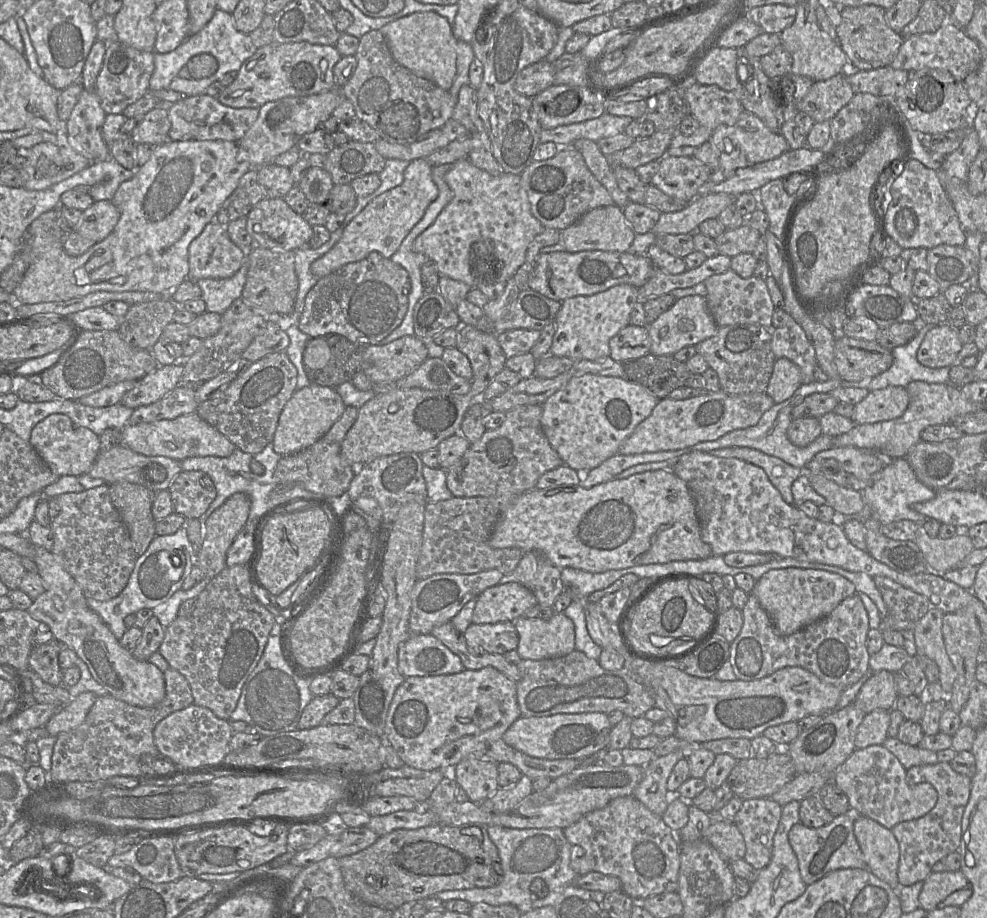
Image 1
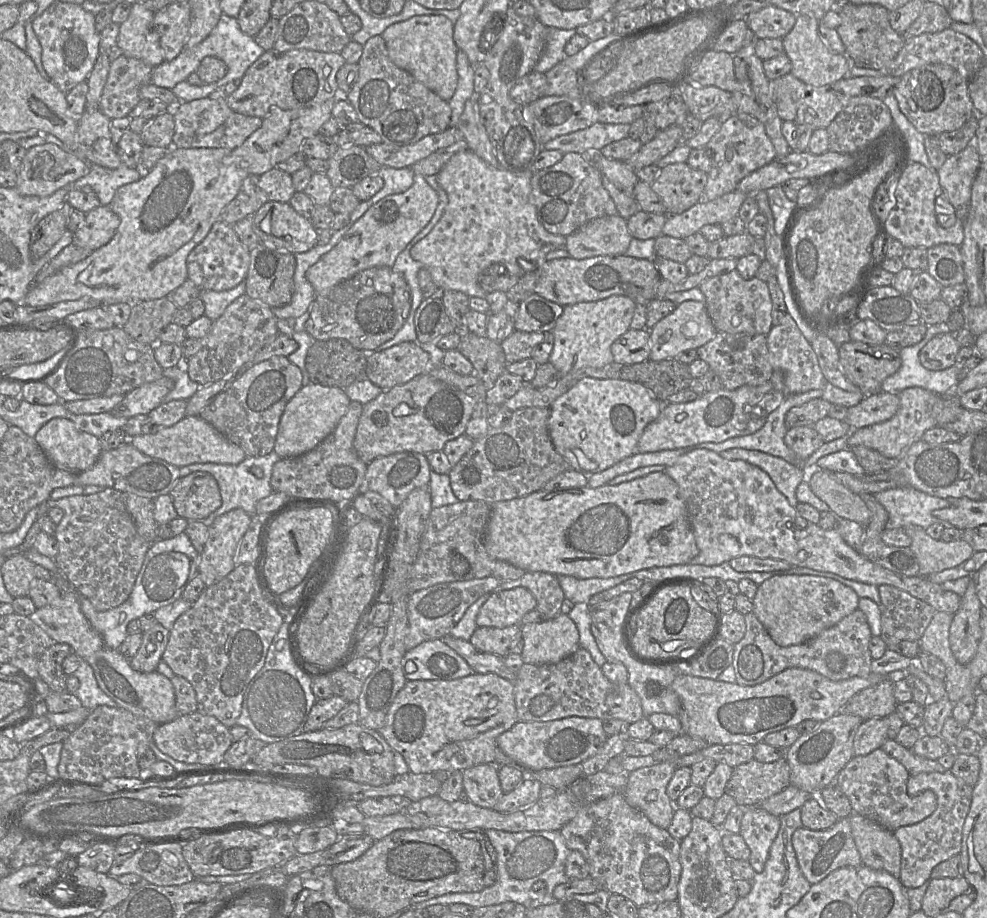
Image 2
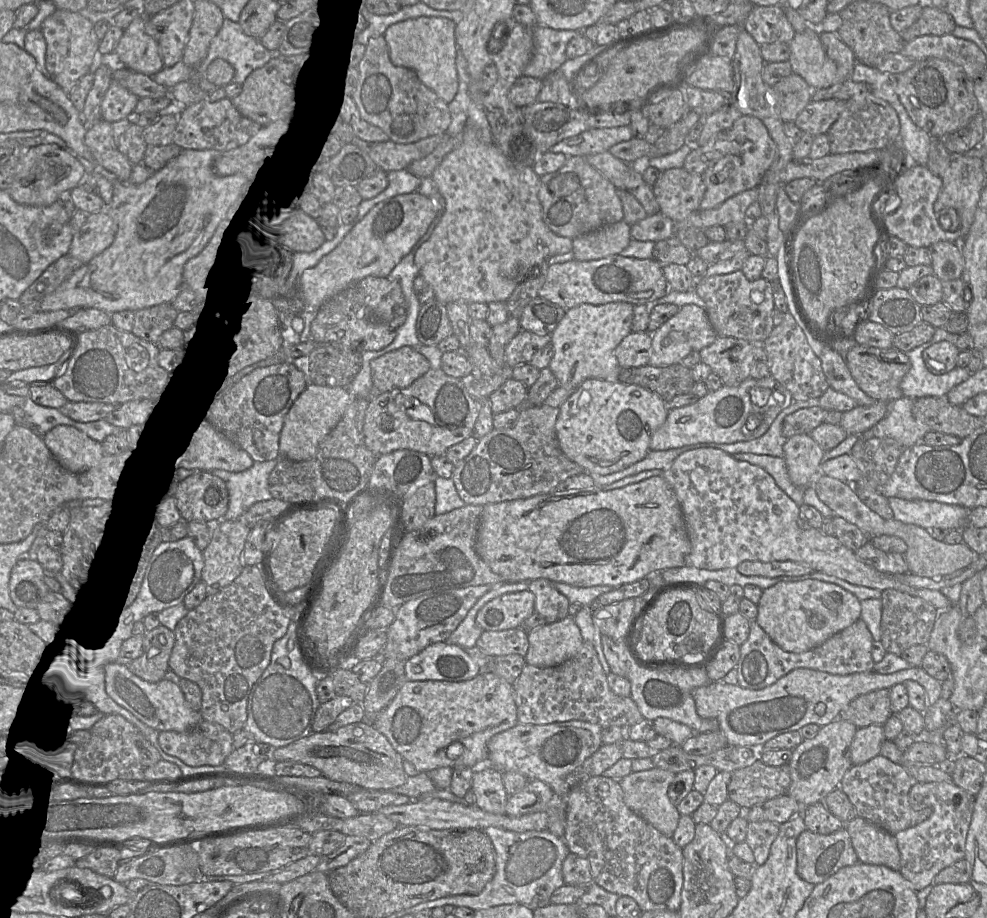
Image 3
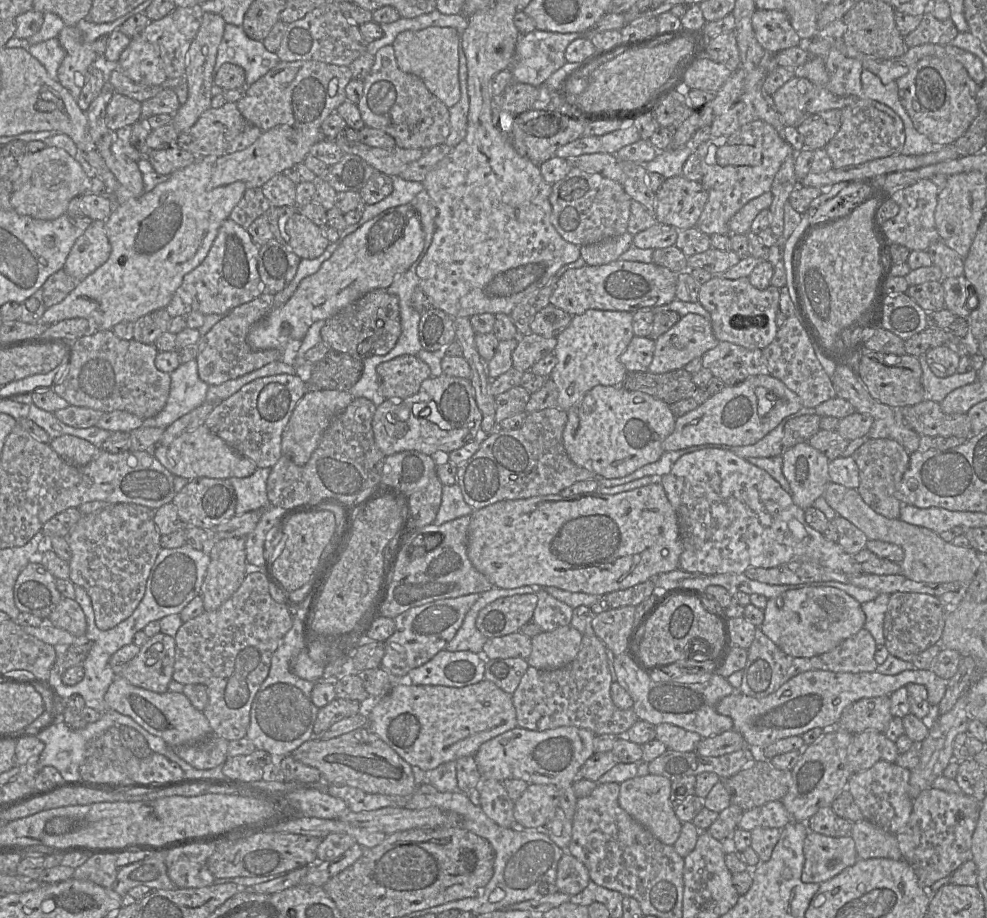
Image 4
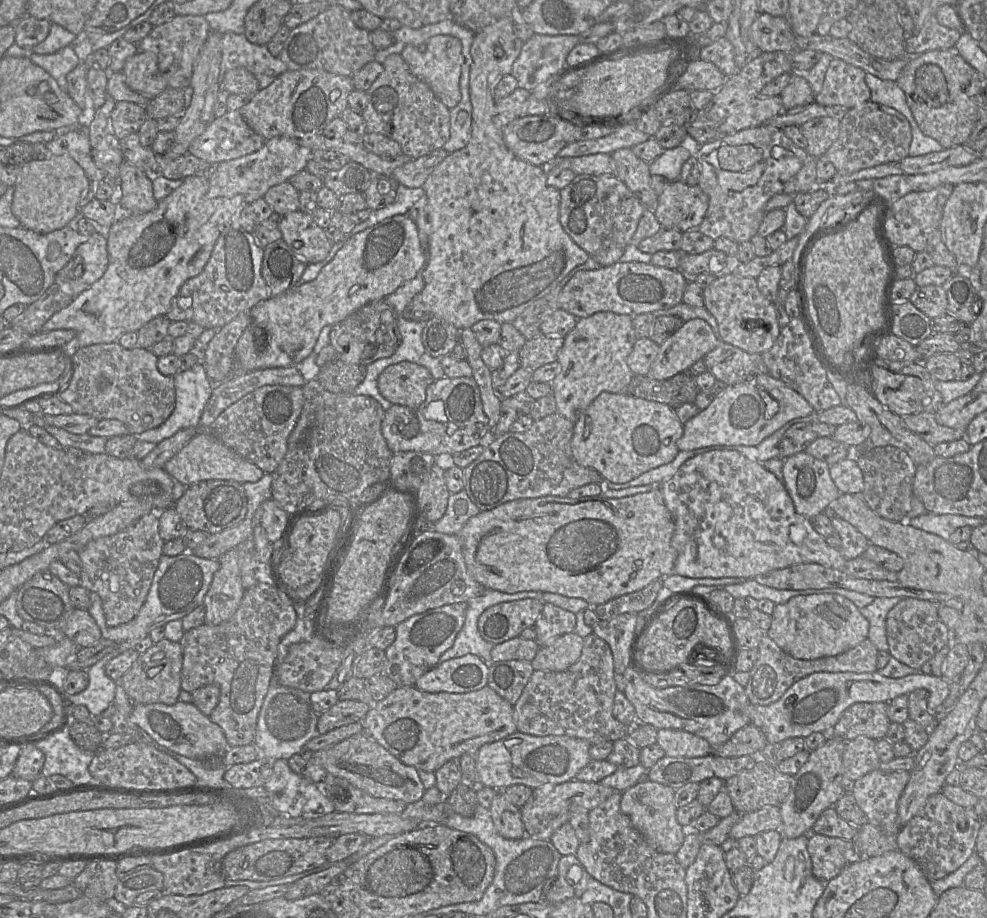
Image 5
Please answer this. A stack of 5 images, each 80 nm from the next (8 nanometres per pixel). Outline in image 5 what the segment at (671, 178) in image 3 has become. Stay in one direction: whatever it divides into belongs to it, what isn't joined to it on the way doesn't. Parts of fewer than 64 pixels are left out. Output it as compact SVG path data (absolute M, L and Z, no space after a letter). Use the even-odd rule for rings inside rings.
M680 179L670 182L658 195L654 214L662 228L677 230L681 233L697 229L703 221L708 208L708 196L699 185L688 185Z

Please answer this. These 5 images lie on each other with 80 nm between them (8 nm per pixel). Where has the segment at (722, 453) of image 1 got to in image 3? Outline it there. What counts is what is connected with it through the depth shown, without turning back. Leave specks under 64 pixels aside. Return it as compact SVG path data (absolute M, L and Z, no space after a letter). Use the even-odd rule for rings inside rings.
M736 453L732 456L738 461L748 462L763 468L773 477L781 490L783 490L798 506L804 504L804 489L795 486L790 480L784 457L773 457L752 453Z

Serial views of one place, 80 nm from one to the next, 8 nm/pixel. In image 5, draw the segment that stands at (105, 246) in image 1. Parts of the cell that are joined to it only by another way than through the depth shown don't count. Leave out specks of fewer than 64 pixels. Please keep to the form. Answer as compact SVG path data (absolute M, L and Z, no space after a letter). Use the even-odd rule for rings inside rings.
M207 174L186 177L171 194L158 201L154 210L138 215L120 213L109 229L100 229L104 230L107 238L109 263L106 271L88 289L74 297L67 307L52 315L41 332L73 330L75 338L69 345L60 348L73 358L76 348L118 342L123 334L137 332L153 318L166 315L184 282L202 272L220 234L236 221L236 215L244 205L242 195L232 198L207 197L208 183Z

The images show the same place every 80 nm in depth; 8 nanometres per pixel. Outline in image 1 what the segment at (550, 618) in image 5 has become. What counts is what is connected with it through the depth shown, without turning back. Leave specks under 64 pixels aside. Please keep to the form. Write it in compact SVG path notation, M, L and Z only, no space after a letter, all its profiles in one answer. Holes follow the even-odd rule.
M529 551L523 556L511 574L505 574L500 583L515 581L533 592L538 604L553 607L564 590L561 569L553 565L539 552Z

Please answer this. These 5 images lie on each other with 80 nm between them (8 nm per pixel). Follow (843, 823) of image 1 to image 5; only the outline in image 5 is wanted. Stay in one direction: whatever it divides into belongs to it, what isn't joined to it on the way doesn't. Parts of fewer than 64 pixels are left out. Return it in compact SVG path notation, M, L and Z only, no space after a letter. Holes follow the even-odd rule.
M811 832L807 849L812 861L813 875L822 881L835 878L847 865L859 861L852 840Z

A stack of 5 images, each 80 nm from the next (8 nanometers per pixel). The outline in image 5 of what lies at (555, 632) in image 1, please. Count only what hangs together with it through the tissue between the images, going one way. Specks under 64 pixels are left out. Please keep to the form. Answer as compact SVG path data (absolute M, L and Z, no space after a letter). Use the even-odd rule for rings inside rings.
M576 632L558 636L553 643L540 647L531 661L534 670L563 671L581 656L584 638Z

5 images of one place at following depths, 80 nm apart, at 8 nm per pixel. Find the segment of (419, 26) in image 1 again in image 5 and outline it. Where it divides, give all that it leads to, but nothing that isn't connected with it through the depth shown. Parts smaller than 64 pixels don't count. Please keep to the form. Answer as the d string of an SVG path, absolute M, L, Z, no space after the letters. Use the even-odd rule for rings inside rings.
M437 35L421 45L407 45L400 53L410 72L426 83L435 96L451 109L461 100L460 76L464 63L462 44L458 38L449 35Z

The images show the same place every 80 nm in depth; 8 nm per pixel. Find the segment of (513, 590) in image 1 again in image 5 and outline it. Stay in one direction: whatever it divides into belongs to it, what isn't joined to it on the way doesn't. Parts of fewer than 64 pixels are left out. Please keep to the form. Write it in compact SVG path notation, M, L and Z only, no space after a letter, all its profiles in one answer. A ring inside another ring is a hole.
M526 598L491 606L479 617L479 633L494 645L520 636L524 629L535 625L544 603L542 600Z

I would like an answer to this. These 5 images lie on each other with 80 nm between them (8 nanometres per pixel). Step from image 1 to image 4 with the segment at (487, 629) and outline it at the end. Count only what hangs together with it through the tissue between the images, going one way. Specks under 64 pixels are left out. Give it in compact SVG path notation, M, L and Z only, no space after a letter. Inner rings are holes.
M518 631L501 637L488 638L483 647L483 657L485 659L513 657L528 659L531 651L531 638Z

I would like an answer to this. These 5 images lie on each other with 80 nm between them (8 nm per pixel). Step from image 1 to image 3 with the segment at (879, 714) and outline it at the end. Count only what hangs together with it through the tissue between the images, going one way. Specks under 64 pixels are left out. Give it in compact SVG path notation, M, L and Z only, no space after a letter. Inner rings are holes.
M882 725L858 728L850 746L853 765L861 765L880 754L881 745L886 740Z

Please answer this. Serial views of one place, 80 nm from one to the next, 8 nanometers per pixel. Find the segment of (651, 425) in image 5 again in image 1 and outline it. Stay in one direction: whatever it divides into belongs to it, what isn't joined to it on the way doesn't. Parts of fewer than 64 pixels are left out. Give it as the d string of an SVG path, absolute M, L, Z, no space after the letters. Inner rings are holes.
M584 374L572 378L568 384L550 396L542 405L543 431L565 465L578 470L591 470L616 455L621 444L645 420L659 402L659 398L646 387L619 377Z

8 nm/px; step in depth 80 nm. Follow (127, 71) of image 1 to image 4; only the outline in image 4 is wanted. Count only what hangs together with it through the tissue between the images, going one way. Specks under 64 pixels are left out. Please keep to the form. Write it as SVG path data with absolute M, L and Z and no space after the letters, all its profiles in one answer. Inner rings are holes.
M116 92L112 95L106 108L106 124L110 131L132 126L141 119L140 102Z

